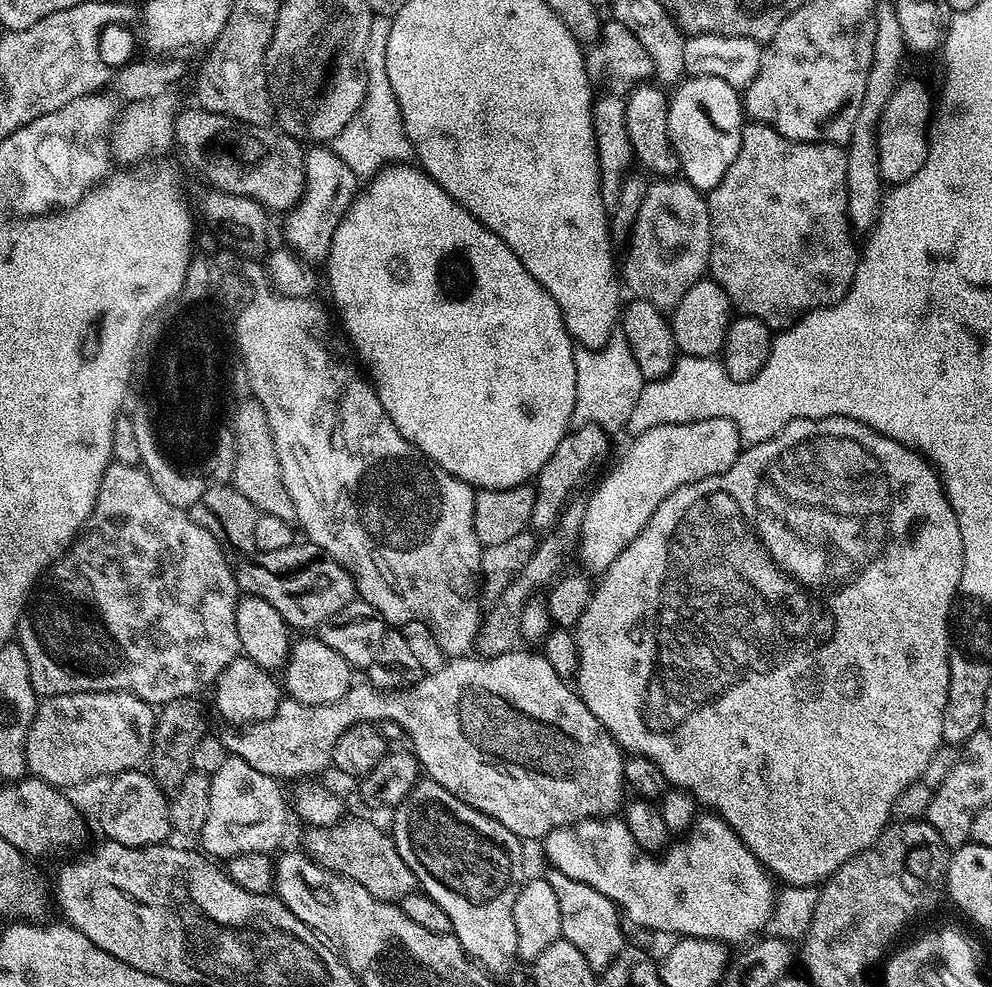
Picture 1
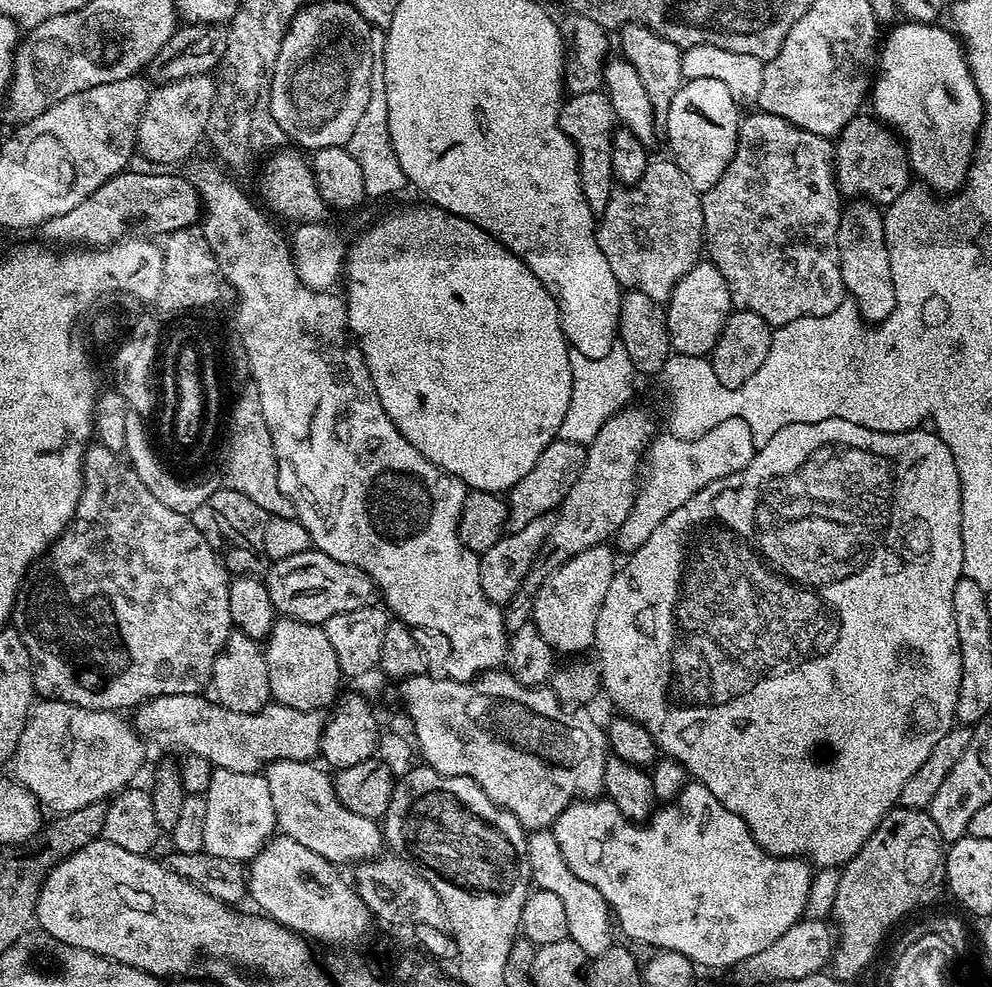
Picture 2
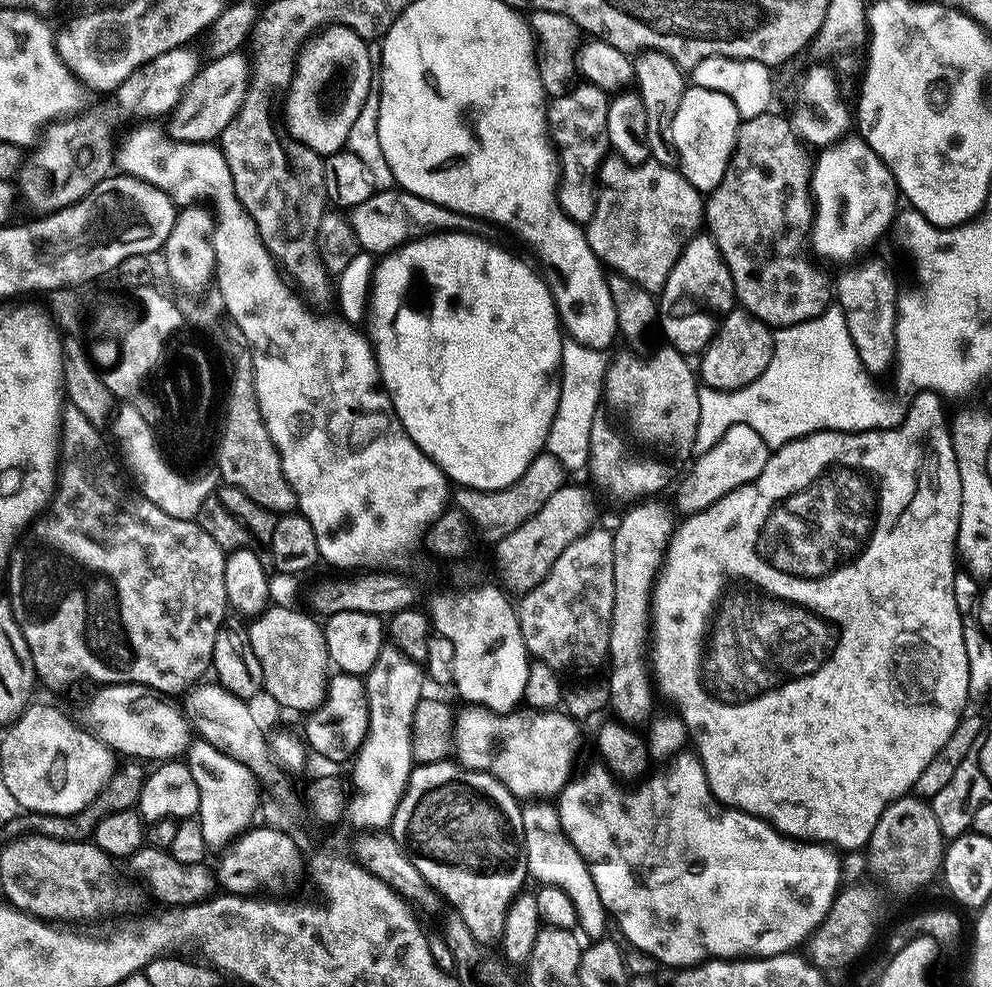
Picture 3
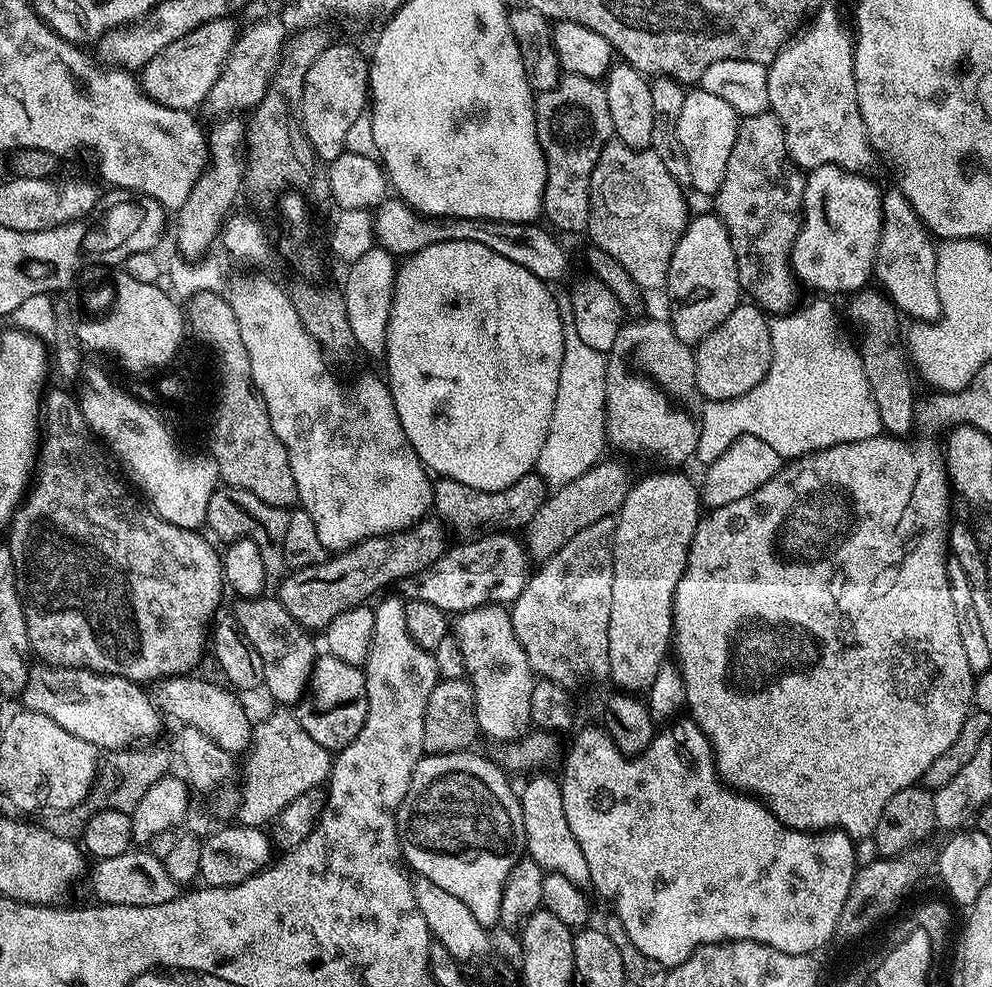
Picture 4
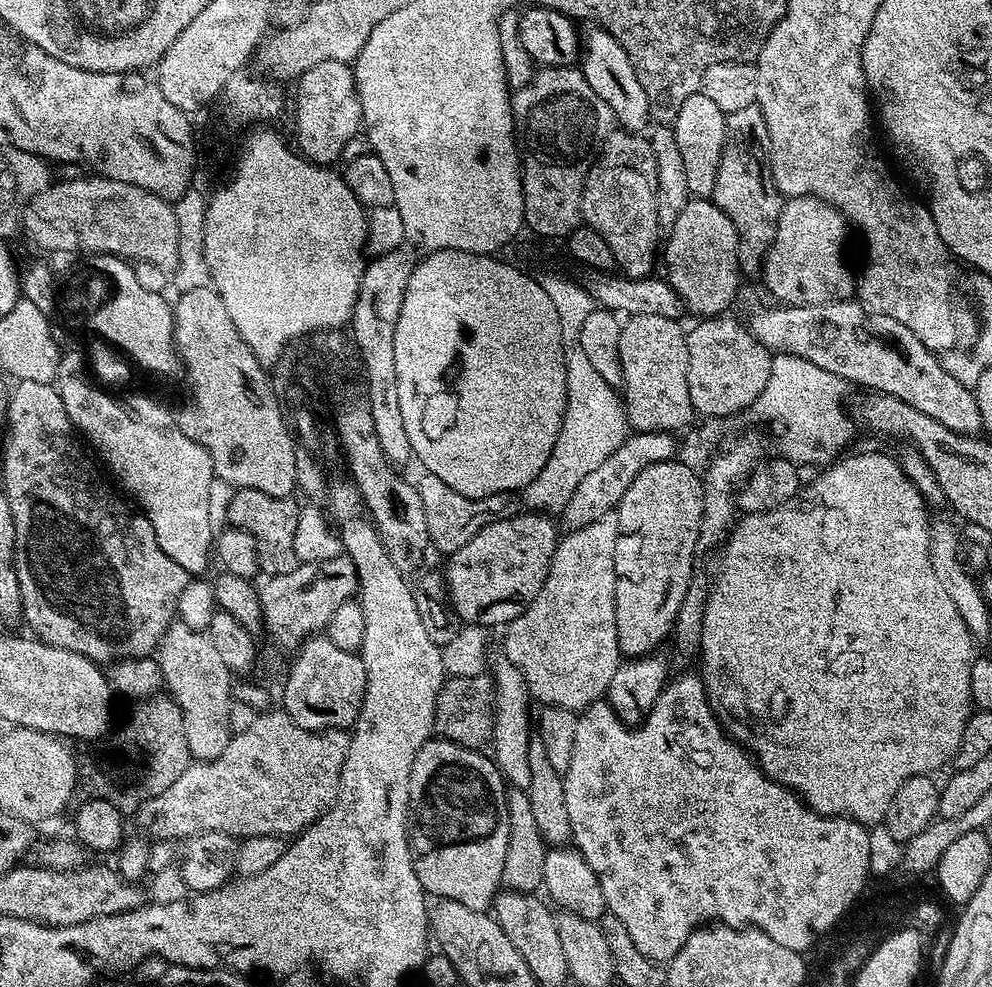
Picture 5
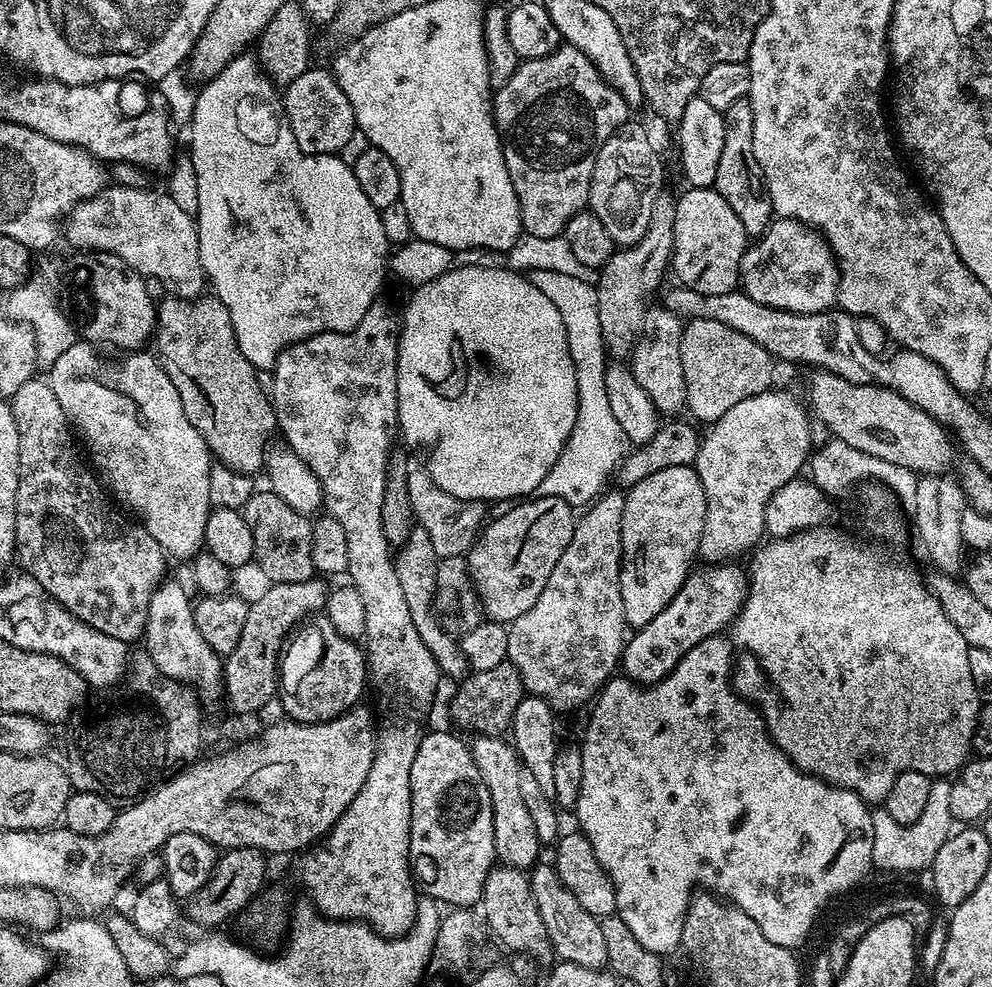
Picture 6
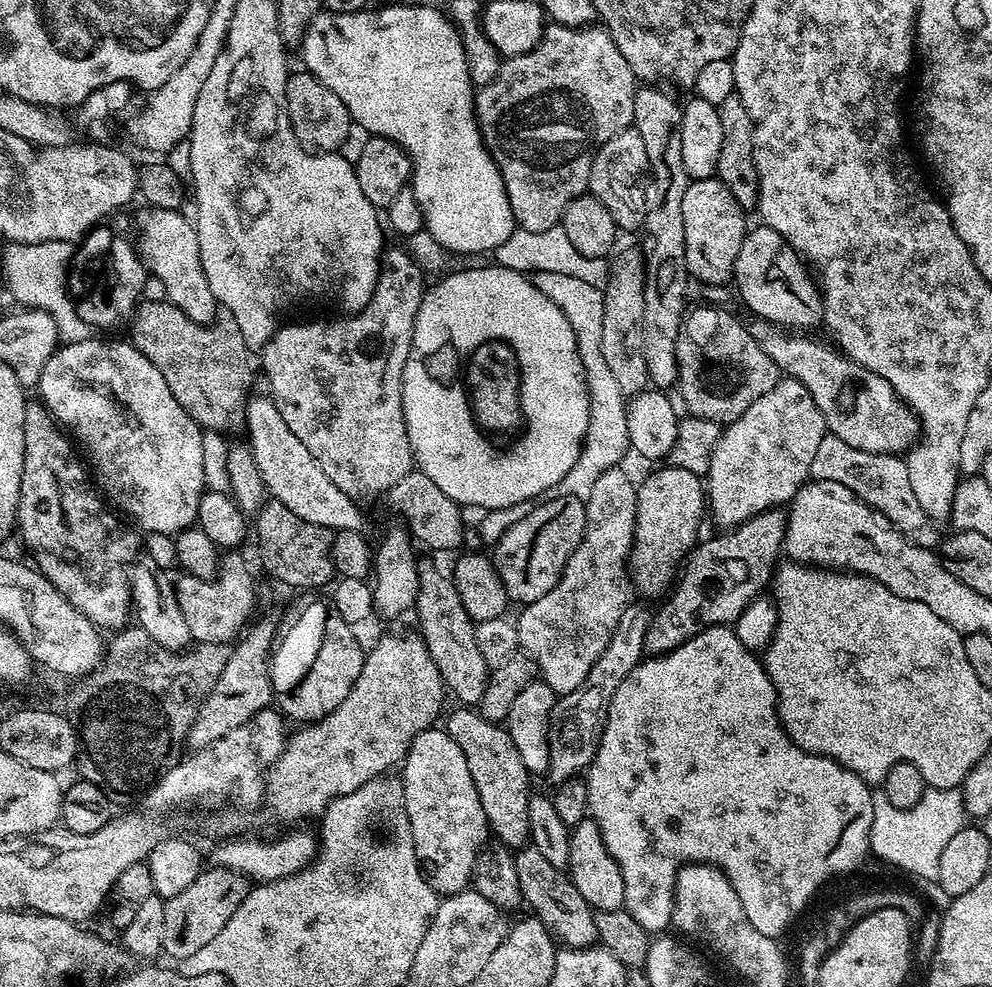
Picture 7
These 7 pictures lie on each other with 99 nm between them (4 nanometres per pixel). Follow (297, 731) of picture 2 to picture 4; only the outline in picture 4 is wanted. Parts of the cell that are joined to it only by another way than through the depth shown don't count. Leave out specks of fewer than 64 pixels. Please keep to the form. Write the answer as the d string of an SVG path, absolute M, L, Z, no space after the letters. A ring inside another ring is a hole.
M36 662L28 669L28 681L22 693L23 707L58 722L62 730L70 730L74 738L82 738L82 742L90 742L98 750L115 750L151 741L148 739L160 732L162 713L152 705L151 695L140 688L143 687L137 681L121 676L103 676L102 673L91 672L88 668L62 668Z

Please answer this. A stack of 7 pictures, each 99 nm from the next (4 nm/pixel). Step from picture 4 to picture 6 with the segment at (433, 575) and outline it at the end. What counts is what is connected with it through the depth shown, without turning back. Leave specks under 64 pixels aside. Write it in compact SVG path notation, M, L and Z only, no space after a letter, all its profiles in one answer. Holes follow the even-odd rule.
M536 496L512 506L497 520L485 523L476 543L466 553L468 579L482 601L483 611L487 615L489 612L496 622L514 621L538 602L538 594L550 582L550 573L558 566L558 558L562 558L578 519L571 504L553 496Z

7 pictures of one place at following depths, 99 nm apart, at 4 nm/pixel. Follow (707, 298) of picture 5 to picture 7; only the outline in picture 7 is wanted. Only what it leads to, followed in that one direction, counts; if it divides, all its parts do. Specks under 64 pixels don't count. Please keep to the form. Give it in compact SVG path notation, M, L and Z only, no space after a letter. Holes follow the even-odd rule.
M718 178L710 180L694 180L682 194L682 218L686 230L686 266L693 277L696 276L704 284L720 284L733 275L738 258L738 250L746 235L744 228L745 209L738 206L734 194Z

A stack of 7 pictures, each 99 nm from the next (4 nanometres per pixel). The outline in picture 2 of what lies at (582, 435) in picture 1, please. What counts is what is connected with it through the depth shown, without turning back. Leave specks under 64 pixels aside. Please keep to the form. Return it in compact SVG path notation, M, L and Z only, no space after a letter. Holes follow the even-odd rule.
M559 438L552 440L542 454L538 454L538 462L506 493L508 501L508 532L522 530L534 518L555 513L563 502L564 496L570 494L570 486L578 482L578 474L582 474L582 466L586 462L585 445L566 442Z

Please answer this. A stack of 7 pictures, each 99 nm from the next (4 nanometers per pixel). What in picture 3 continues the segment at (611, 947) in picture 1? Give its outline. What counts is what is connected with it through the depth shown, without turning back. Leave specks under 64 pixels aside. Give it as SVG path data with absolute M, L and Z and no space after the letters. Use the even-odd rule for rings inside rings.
M528 802L520 809L522 814L522 830L524 831L524 853L528 863L529 877L537 885L558 886L574 902L576 928L589 941L599 940L608 931L610 917L606 906L602 906L602 898L598 894L598 886L594 886L594 878L590 878L590 870L574 850L574 842L566 838L560 821L560 809L552 802Z

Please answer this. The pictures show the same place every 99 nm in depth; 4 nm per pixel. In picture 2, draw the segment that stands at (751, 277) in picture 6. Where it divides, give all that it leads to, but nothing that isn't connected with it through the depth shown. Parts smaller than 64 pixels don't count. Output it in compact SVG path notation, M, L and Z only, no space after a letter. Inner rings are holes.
M857 114L848 125L845 126L840 132L840 135L835 137L834 140L834 163L836 166L836 184L840 187L841 193L848 198L863 198L865 200L871 200L873 204L877 206L887 206L894 202L894 198L898 198L908 187L913 183L914 173L908 166L908 150L902 143L899 136L887 126L882 126L881 121L876 118L873 120L863 120L863 115Z

